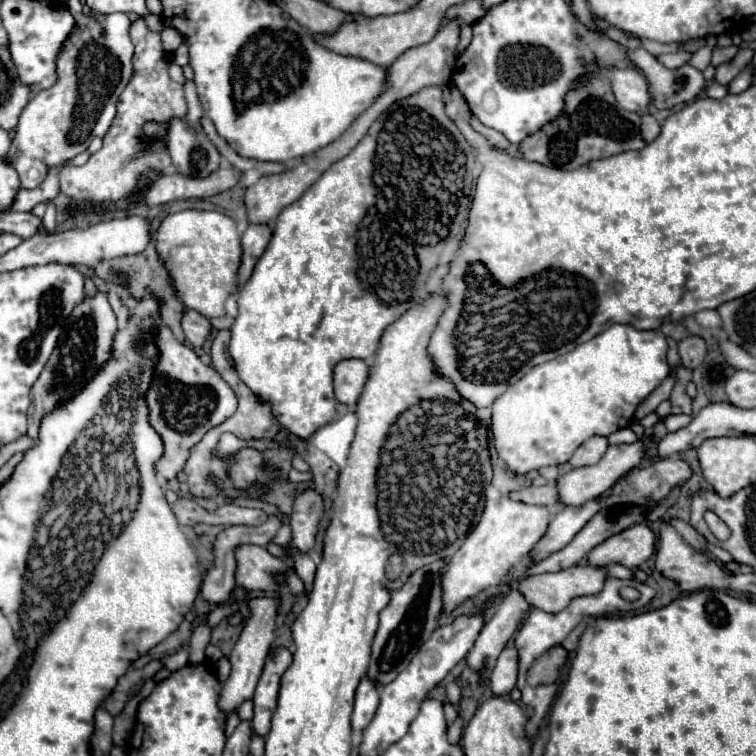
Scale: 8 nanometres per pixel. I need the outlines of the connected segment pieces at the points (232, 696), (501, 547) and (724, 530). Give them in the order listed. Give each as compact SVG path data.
M255 597L249 601L249 617L245 619L243 631L239 635L239 641L235 643L229 661L231 661L231 675L229 679L223 683L223 693L219 699L219 707L229 713L235 707L239 707L245 699L253 697L253 691L259 683L269 647L275 639L275 617L277 617L277 609L279 609L281 601L277 597Z
M503 495L497 501L487 501L481 521L475 525L475 529L469 533L469 537L465 539L461 549L447 563L447 569L443 573L443 601L445 601L443 609L453 611L459 603L463 603L487 589L507 587L511 581L515 581L523 573L527 573L535 565L535 559L531 559L531 551L533 551L535 543L539 543L539 539L543 539L543 535L547 533L547 527L549 527L549 509L547 507L513 501L507 495Z
M707 511L707 525L711 529L711 533L717 539L727 539L731 535L731 529L723 523L723 519L719 519L719 515L715 515L713 511Z

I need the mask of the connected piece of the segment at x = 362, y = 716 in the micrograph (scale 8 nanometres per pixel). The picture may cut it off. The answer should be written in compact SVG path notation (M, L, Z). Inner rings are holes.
M365 675L355 691L355 709L351 717L355 731L365 729L369 725L373 713L377 711L377 705L379 705L379 687L375 687L375 683L371 683L371 679L367 679Z

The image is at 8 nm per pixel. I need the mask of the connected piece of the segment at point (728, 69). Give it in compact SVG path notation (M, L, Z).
M749 47L739 49L739 53L737 53L729 63L723 63L723 65L719 65L719 67L715 69L715 81L717 81L719 85L729 85L729 81L735 79L735 77L747 67L747 63L751 61L753 53L755 53L755 51L749 49Z

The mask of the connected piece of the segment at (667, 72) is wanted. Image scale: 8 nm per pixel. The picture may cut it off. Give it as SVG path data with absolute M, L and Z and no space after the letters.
M627 51L629 59L643 71L649 81L649 93L657 109L673 109L699 97L705 89L705 79L699 69L689 63L679 69L667 69L649 51Z

